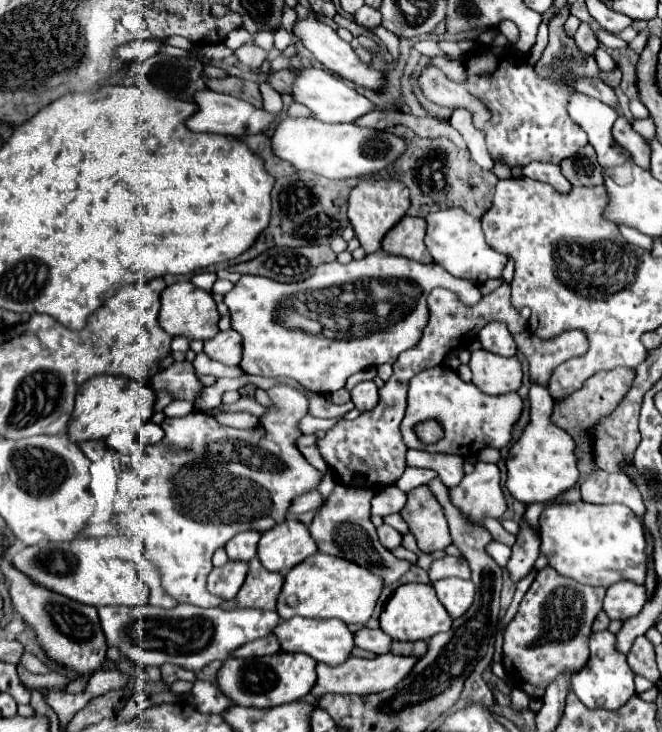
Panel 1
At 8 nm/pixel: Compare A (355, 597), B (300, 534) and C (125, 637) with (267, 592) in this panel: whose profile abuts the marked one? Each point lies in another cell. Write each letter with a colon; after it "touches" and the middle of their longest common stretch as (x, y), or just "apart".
A: touches (280, 591)
B: touches (267, 568)
C: touches (248, 607)

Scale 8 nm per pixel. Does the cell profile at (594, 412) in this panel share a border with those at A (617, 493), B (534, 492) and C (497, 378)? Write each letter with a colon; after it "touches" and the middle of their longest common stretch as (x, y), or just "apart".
A: touches (588, 474)
B: touches (570, 436)
C: apart

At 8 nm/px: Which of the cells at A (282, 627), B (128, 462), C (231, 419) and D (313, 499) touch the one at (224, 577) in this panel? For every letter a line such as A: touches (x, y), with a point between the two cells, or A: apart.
A: apart
B: touches (208, 591)
C: apart
D: apart

